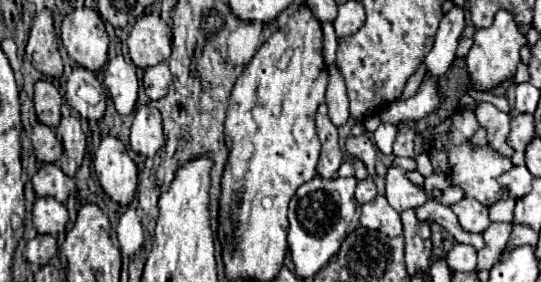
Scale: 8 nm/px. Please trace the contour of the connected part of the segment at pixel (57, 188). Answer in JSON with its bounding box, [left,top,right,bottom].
[32,164,74,202]

